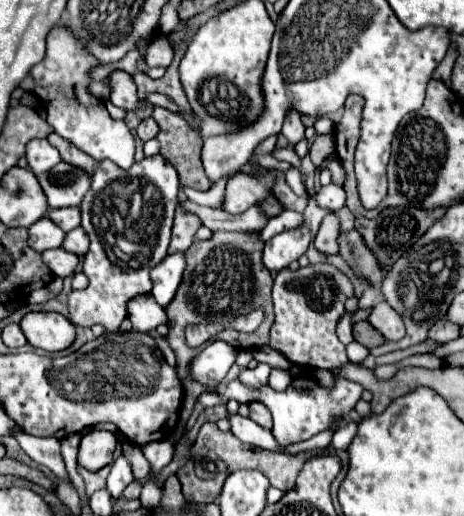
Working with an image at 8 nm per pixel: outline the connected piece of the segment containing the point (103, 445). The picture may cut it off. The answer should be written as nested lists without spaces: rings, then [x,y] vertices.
[[[90,430],[82,436],[78,448],[78,466],[96,472],[102,466],[112,462],[112,454],[116,448],[116,436],[112,432]]]

